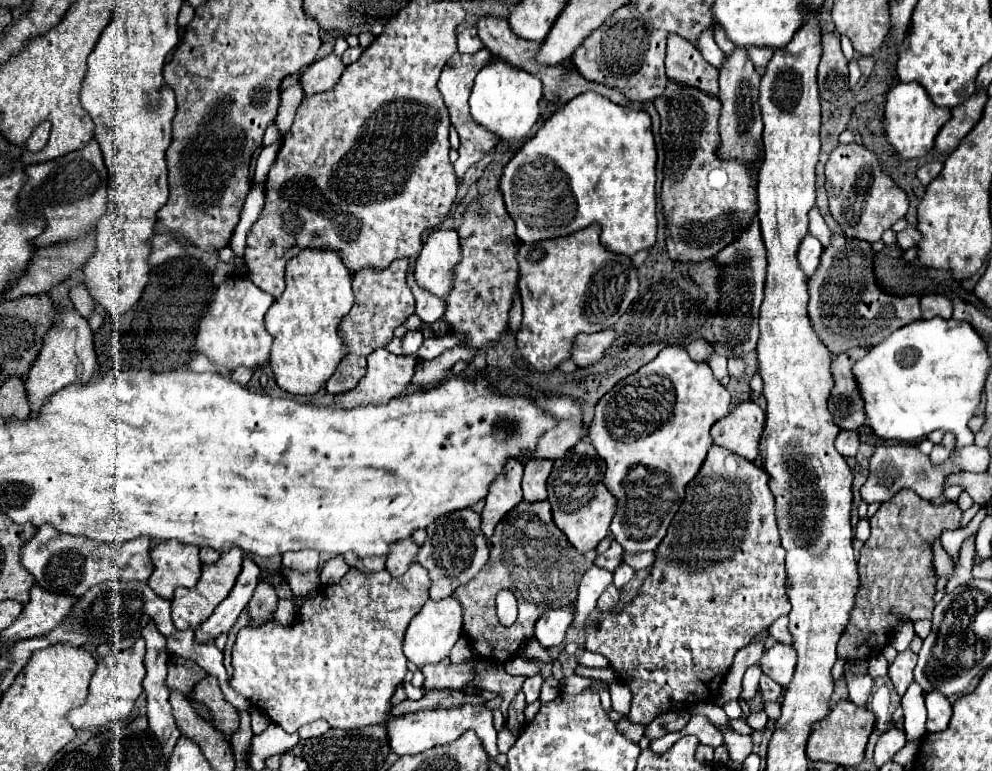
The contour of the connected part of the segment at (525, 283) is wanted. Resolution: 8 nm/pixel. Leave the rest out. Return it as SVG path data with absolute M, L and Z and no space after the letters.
M593 224L575 234L541 240L535 244L521 244L517 252L519 262L519 292L523 302L523 320L519 332L515 334L517 348L521 354L539 370L553 372L563 360L571 358L571 346L577 334L593 334L613 326L629 308L629 304L639 294L637 268L631 264L629 256L609 252L599 242L599 226Z

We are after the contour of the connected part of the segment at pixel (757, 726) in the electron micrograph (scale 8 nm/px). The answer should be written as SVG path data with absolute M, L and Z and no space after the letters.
M751 712L751 716L747 718L747 724L757 732L757 730L763 730L765 724L767 724L767 714L765 712Z

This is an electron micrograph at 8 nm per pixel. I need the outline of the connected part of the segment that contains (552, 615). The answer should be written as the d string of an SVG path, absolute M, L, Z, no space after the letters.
M559 608L545 612L535 624L535 638L543 648L559 646L565 640L565 632L573 620L571 608Z

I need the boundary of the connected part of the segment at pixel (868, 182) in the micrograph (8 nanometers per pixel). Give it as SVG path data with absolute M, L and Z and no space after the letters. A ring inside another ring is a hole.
M857 142L841 144L831 152L825 164L825 188L829 194L831 216L839 222L843 232L849 238L865 240L869 244L881 240L881 234L903 218L909 208L907 192L883 170L877 154ZM859 202L863 202L861 214Z

